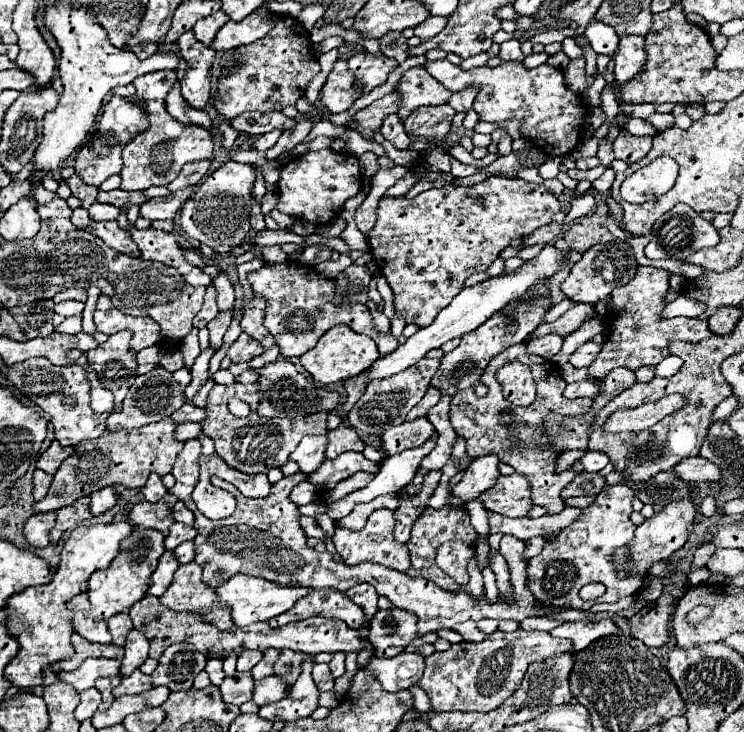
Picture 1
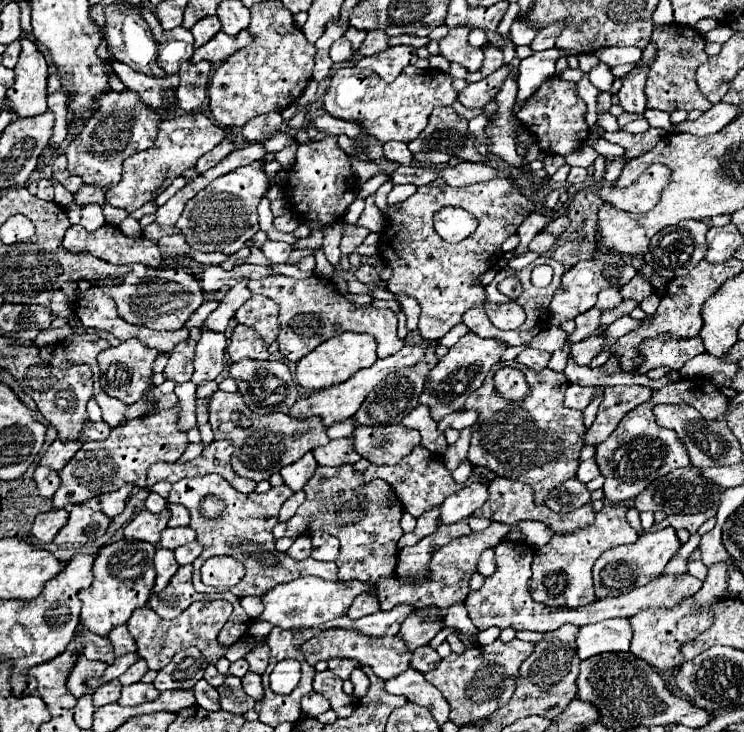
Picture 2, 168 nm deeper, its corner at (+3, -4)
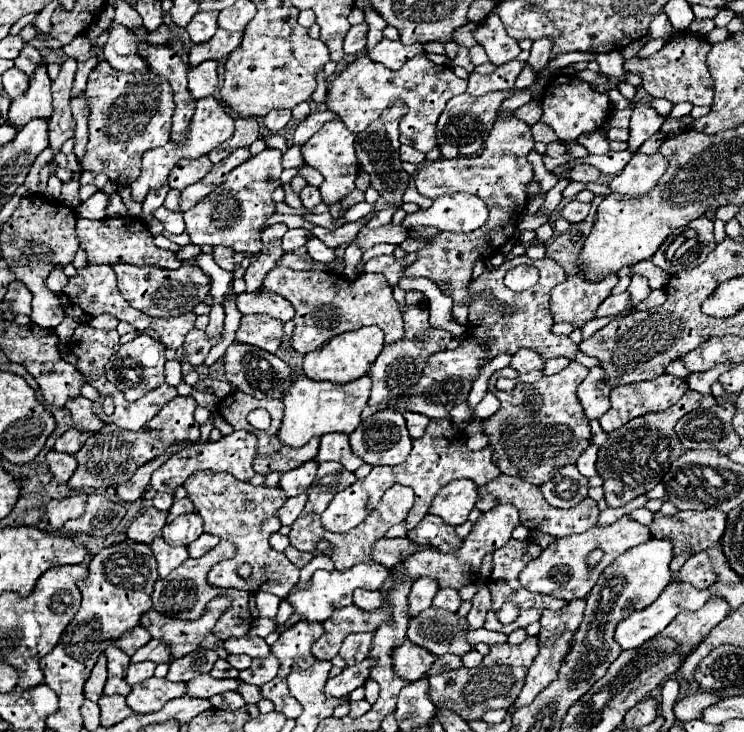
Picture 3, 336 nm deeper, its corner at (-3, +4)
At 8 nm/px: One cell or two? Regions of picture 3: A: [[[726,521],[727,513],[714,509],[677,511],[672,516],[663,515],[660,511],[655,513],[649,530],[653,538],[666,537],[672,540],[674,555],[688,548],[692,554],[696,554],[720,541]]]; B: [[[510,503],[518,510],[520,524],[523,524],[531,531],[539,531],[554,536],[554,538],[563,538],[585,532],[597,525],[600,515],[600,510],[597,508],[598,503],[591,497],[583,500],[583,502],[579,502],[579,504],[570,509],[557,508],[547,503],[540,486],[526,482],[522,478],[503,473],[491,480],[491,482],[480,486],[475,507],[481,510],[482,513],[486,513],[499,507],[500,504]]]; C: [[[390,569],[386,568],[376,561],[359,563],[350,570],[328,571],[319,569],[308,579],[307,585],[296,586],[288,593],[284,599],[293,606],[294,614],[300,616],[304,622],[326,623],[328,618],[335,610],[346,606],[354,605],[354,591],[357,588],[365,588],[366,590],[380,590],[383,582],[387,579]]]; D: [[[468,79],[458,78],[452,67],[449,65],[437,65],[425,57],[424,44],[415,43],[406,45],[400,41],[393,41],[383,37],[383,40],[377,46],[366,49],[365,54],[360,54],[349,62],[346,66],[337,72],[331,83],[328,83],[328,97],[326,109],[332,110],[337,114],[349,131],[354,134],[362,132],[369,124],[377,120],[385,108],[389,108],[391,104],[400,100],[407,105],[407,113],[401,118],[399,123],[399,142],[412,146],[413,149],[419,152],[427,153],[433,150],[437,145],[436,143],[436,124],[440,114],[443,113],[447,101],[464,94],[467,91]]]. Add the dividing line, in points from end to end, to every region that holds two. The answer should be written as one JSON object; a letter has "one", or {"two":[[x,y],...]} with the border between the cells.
{"A":"one","B":"one","C":"one","D":{"two":[[424,53],[416,53],[395,70],[365,55]]}}

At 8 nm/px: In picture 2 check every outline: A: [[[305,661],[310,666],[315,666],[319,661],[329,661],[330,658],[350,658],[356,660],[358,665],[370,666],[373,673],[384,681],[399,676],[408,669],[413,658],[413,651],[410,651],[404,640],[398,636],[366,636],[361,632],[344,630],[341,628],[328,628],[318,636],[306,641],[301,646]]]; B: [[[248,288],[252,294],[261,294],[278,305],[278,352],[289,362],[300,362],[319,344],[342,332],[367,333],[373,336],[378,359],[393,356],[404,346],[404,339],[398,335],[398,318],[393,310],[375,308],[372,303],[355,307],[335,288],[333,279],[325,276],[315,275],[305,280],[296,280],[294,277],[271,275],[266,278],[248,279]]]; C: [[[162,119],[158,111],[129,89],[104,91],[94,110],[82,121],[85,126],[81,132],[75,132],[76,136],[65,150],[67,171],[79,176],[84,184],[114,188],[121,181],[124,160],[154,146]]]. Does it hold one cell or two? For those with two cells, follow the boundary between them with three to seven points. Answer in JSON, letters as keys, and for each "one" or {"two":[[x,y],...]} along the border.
{"A":"one","B":"one","C":"one"}

